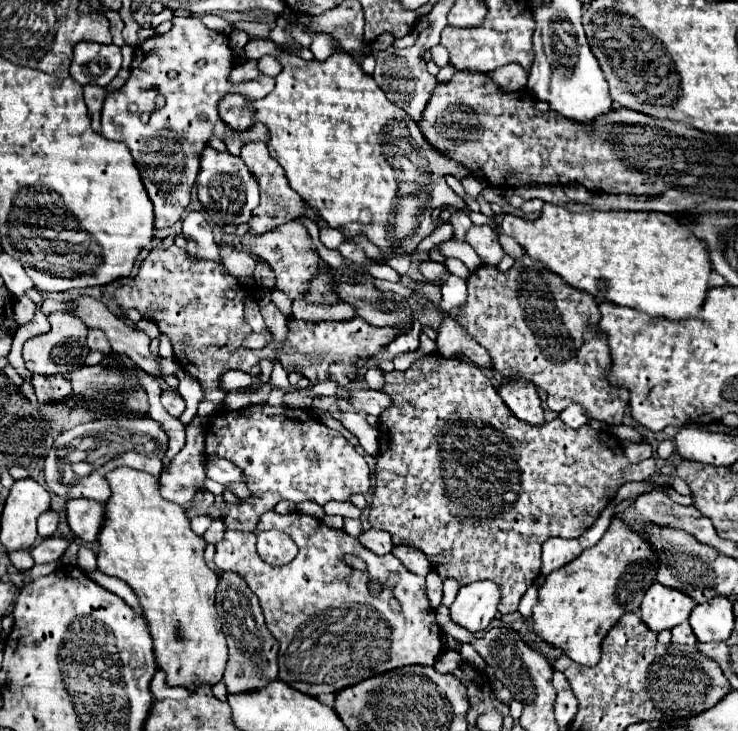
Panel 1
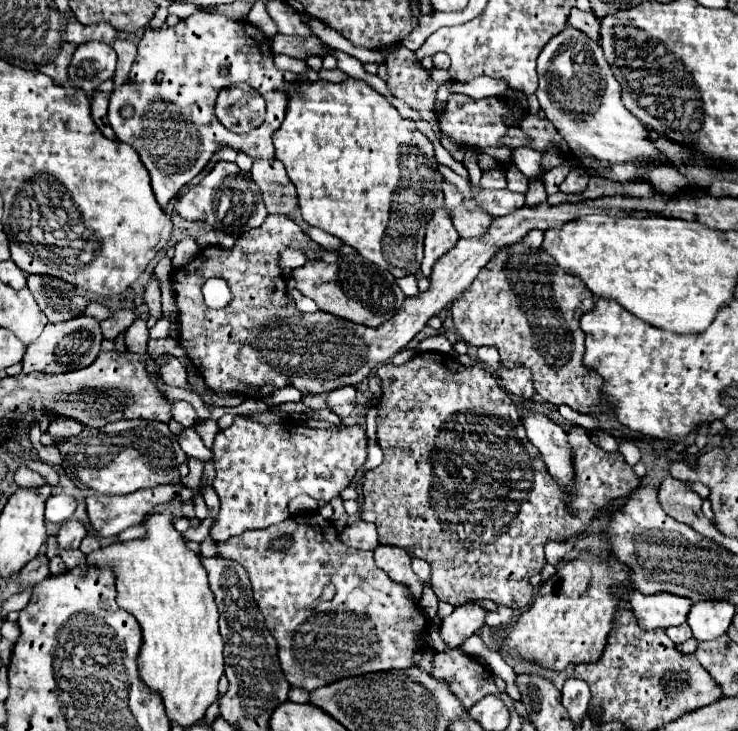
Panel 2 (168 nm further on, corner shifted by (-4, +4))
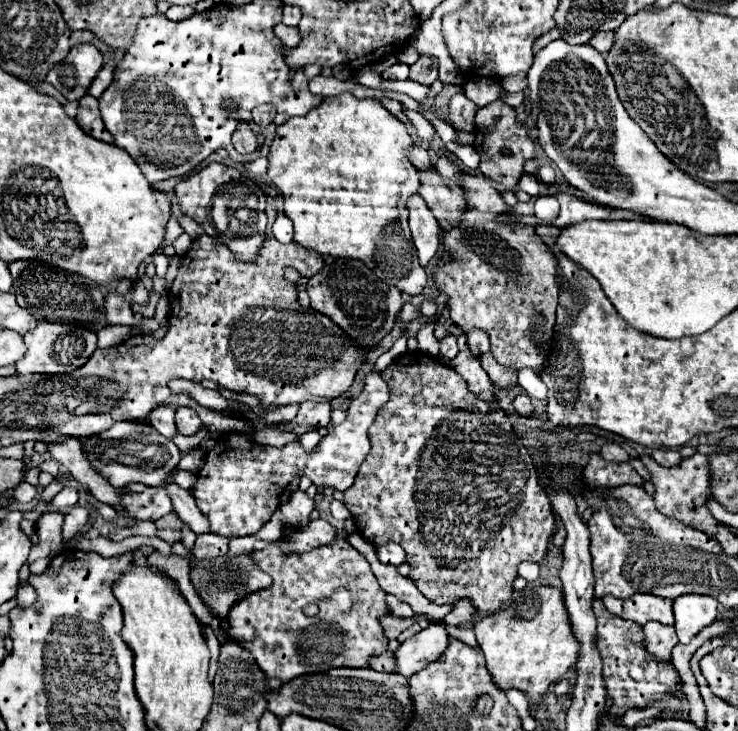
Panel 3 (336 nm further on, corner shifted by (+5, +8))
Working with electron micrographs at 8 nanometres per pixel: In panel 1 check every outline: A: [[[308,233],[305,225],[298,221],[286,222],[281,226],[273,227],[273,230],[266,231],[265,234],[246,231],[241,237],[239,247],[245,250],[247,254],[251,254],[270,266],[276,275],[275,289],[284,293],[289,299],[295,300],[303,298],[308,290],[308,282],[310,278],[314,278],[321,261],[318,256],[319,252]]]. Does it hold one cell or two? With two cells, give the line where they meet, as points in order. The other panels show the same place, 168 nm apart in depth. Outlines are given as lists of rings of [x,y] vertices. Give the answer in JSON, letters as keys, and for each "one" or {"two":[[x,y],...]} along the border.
{"A":"one"}

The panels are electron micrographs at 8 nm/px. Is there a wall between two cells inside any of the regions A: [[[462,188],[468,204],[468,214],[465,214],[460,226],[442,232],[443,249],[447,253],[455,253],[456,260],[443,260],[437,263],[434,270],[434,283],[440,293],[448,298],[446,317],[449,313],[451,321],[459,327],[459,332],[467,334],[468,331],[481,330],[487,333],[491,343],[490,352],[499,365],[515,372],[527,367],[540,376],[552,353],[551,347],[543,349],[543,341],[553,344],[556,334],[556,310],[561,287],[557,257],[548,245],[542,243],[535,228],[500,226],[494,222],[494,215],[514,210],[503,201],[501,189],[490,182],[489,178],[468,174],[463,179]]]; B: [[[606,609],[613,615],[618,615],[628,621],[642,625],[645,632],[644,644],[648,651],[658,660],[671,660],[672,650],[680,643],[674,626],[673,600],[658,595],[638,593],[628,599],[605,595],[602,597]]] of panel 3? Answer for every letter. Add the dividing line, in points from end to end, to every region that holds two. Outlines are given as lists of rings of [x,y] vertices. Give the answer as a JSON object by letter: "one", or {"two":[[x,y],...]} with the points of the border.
{"A":"one","B":{"two":[[673,625],[649,620],[642,626]]}}

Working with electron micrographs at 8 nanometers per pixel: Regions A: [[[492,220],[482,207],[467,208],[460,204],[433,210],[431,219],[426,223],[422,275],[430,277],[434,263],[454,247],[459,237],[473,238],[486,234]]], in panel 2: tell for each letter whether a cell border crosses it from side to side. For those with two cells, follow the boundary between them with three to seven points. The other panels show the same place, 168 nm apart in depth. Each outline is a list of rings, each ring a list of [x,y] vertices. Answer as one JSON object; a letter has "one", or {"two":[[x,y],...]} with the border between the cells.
{"A":{"two":[[445,207],[444,209],[448,213],[453,229],[459,236]]}}

